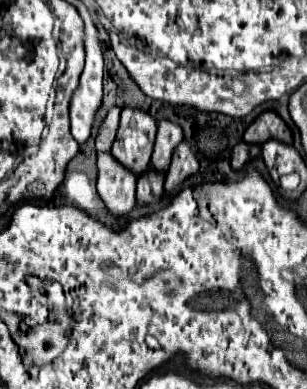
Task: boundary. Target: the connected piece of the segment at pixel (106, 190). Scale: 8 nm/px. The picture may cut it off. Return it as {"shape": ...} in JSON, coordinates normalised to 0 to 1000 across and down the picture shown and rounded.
{"shape":[[[362,391],[316,396],[316,494],[362,550],[401,555],[440,530],[440,447],[388,422]]]}

